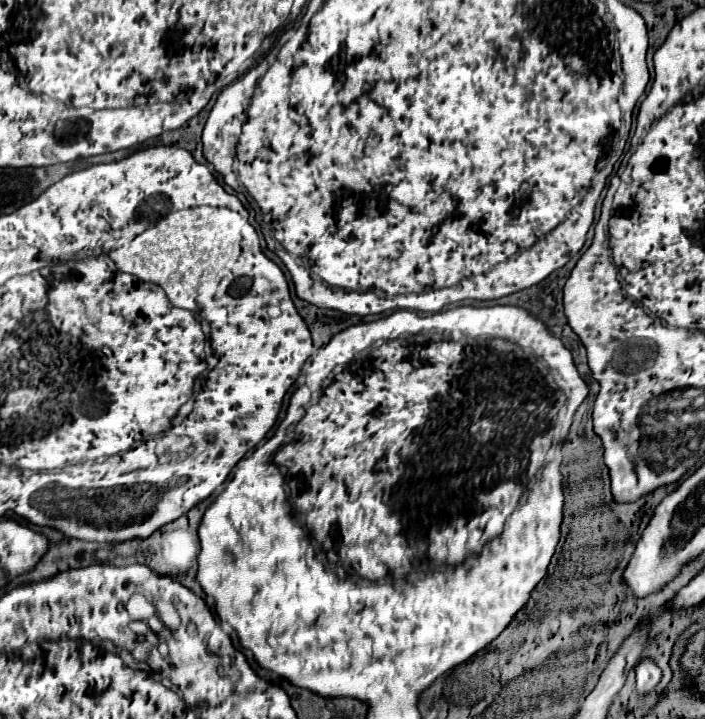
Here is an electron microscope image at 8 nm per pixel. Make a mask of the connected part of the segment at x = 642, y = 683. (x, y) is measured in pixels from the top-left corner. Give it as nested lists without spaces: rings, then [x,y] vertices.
[[[643,657],[637,667],[635,667],[635,673],[637,673],[637,691],[639,693],[647,693],[649,689],[653,689],[659,679],[661,679],[661,669],[655,665],[655,661],[651,657]]]

